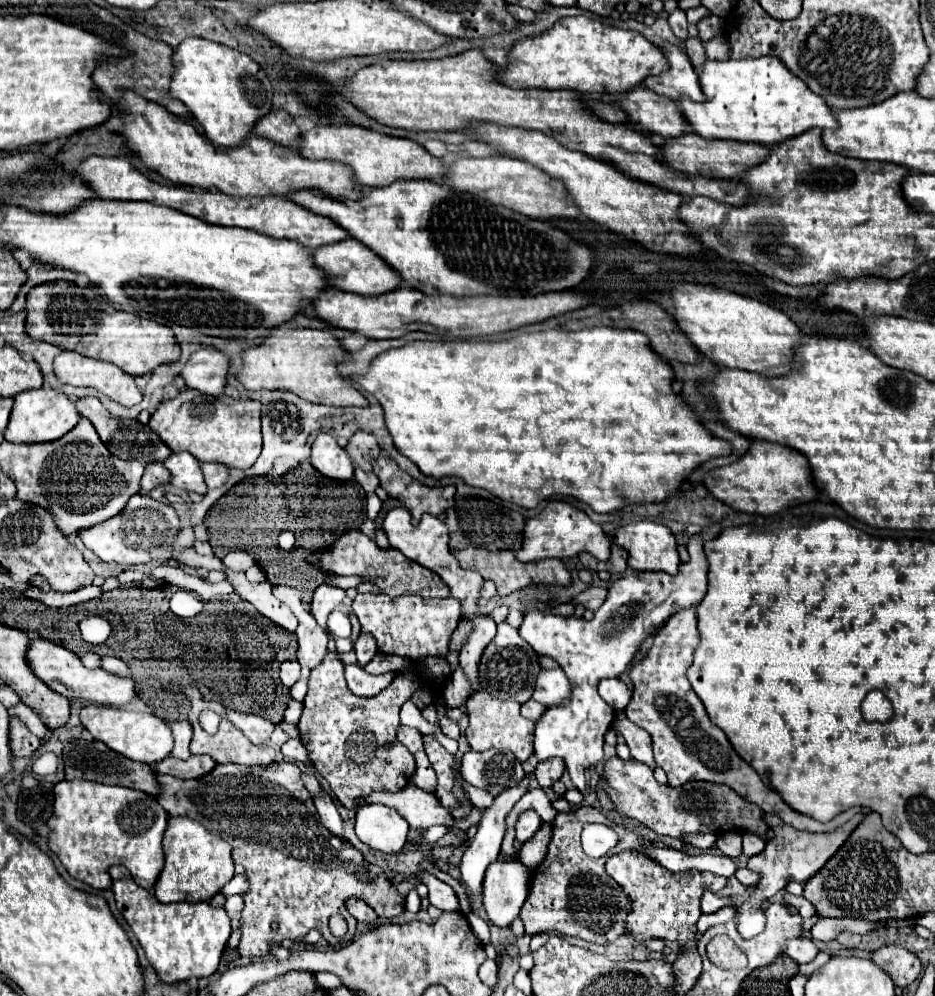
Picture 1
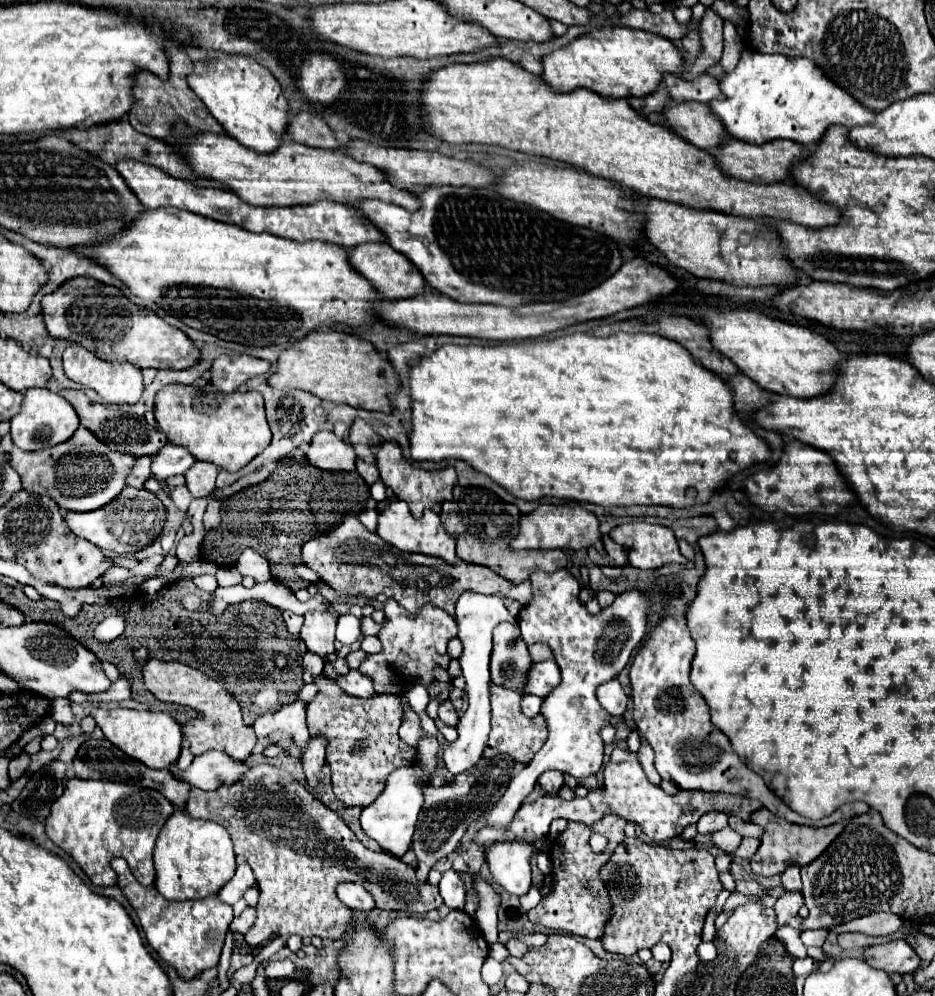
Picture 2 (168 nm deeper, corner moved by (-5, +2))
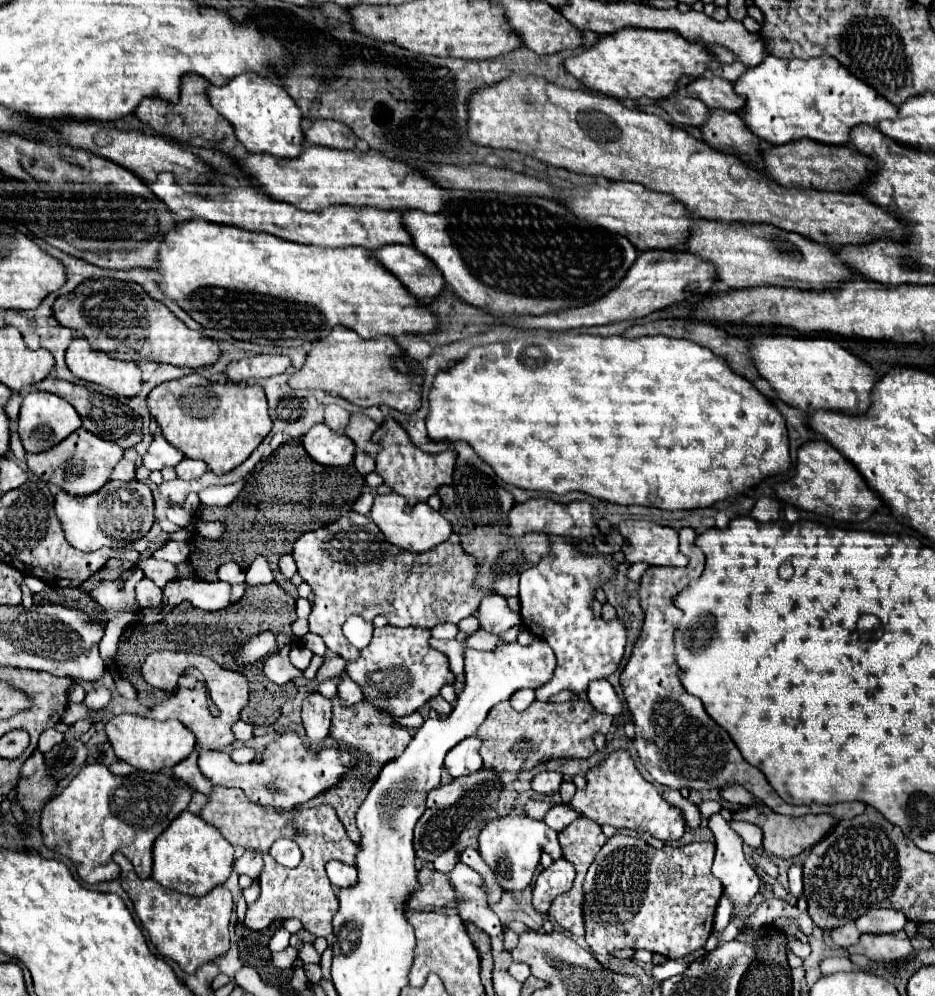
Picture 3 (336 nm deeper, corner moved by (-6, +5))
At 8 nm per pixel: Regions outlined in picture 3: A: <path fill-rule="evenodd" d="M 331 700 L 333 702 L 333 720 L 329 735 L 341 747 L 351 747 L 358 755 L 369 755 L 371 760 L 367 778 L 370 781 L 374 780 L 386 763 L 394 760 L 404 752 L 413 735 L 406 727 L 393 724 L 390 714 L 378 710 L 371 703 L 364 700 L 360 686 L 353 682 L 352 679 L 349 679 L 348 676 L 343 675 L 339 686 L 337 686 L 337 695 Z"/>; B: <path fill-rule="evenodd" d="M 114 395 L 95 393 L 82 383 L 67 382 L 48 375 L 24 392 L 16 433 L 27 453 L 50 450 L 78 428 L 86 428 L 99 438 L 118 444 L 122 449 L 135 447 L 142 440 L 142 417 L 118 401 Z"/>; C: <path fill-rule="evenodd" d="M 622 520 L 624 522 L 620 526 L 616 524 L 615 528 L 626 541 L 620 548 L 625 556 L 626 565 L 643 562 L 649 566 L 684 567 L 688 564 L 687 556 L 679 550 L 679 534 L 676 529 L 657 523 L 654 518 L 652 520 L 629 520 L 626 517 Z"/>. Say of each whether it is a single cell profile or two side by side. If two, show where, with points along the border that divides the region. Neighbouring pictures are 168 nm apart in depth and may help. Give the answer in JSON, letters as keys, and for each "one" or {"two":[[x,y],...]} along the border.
{"A":{"two":[[337,695],[344,706],[350,706],[363,700]]},"B":{"two":[[34,388],[50,391],[65,399],[79,415],[82,426]]},"C":"one"}

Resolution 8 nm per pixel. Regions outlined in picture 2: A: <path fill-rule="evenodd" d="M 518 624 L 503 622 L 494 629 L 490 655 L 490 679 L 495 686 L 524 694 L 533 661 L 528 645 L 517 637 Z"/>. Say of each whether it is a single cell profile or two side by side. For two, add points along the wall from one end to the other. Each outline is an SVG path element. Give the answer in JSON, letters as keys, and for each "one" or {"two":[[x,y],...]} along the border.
{"A":"one"}

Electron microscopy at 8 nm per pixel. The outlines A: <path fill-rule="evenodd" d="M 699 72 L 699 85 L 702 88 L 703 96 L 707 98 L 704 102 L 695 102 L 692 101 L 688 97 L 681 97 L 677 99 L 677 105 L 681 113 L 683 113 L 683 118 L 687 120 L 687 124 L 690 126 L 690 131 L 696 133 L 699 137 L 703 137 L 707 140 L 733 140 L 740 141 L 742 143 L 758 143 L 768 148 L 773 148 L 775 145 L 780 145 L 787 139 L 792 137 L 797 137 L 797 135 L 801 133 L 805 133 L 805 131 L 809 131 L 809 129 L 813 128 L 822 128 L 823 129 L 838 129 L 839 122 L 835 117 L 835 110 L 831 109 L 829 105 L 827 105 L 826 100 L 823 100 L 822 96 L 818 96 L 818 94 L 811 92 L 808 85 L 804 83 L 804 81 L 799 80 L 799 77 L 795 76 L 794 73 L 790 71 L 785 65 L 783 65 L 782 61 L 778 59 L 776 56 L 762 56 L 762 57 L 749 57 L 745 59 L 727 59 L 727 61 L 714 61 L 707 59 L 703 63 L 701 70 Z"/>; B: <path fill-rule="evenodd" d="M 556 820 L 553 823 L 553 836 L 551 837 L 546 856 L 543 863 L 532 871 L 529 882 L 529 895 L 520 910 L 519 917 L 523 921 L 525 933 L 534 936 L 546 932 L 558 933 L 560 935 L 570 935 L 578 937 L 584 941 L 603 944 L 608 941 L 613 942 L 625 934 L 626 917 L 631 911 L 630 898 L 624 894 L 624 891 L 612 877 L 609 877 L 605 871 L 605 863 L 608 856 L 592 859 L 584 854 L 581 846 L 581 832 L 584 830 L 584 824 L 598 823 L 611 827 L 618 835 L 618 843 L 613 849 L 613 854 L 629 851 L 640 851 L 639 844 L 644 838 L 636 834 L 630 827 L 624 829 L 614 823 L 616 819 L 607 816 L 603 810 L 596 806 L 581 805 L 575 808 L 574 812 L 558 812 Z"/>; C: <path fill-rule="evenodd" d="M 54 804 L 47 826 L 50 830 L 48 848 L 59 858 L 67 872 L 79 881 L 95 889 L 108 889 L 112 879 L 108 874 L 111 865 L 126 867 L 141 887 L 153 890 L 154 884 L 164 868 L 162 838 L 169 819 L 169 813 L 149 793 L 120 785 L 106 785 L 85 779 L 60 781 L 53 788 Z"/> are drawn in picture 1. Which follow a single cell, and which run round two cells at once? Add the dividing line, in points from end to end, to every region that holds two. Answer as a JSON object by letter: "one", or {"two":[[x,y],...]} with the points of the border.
{"A":"one","B":"one","C":"one"}

